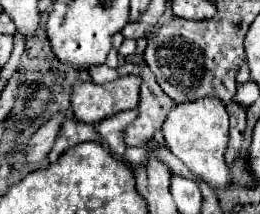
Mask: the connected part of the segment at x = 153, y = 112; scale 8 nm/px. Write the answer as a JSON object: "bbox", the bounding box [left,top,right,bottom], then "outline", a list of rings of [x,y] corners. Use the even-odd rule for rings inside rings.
{"bbox":[124,60,174,146],"outline":[[[144,60],[138,62],[140,66],[140,116],[124,128],[124,142],[126,146],[142,146],[146,140],[152,138],[156,130],[162,128],[168,112],[172,110],[174,102],[166,98],[162,88],[158,86],[154,74],[150,74],[150,68],[144,64]]]}

